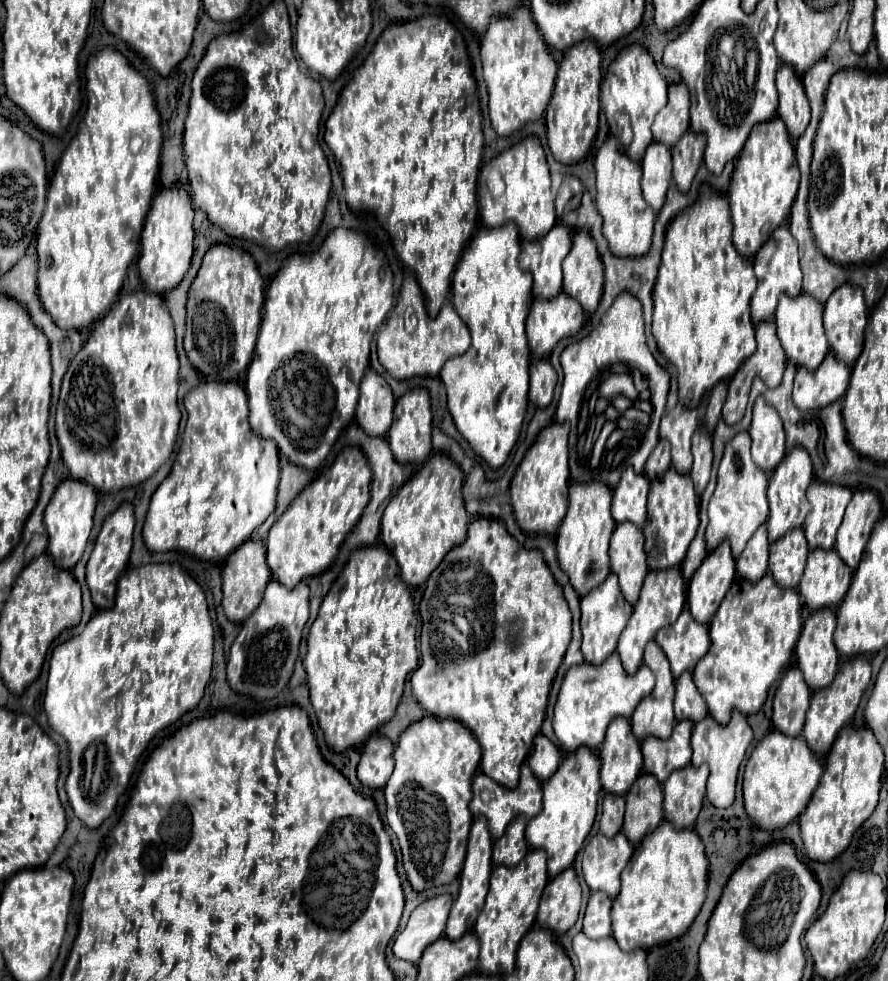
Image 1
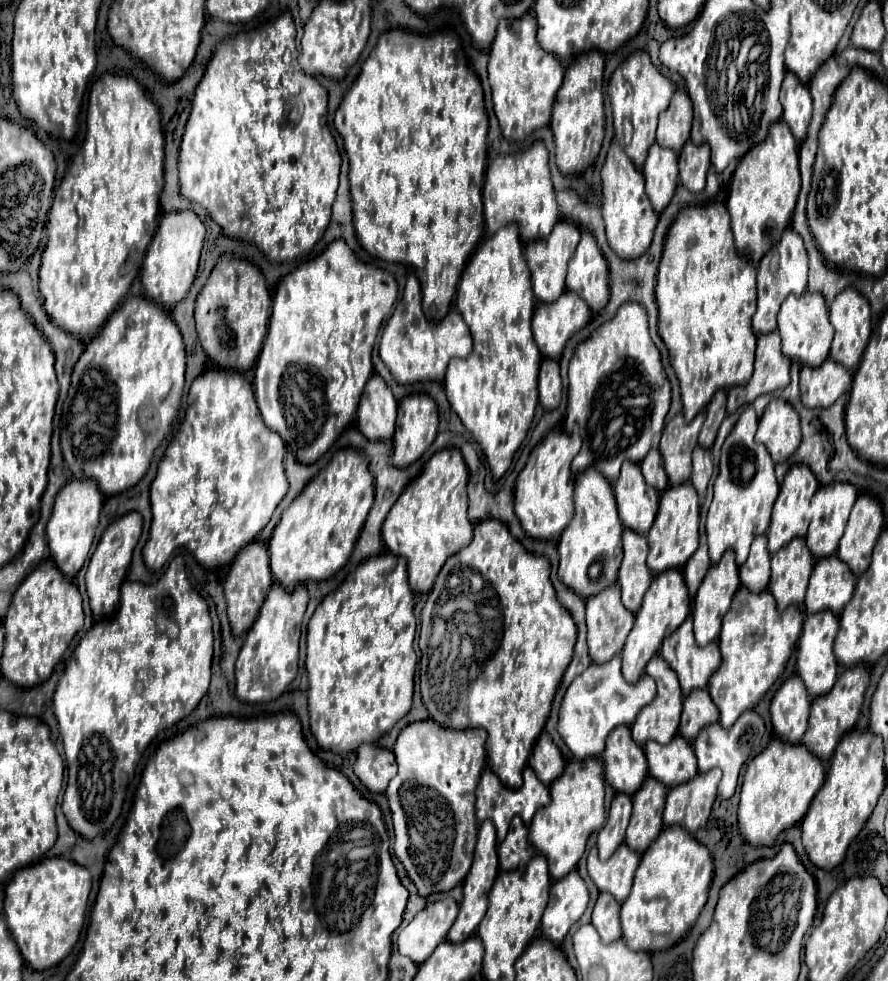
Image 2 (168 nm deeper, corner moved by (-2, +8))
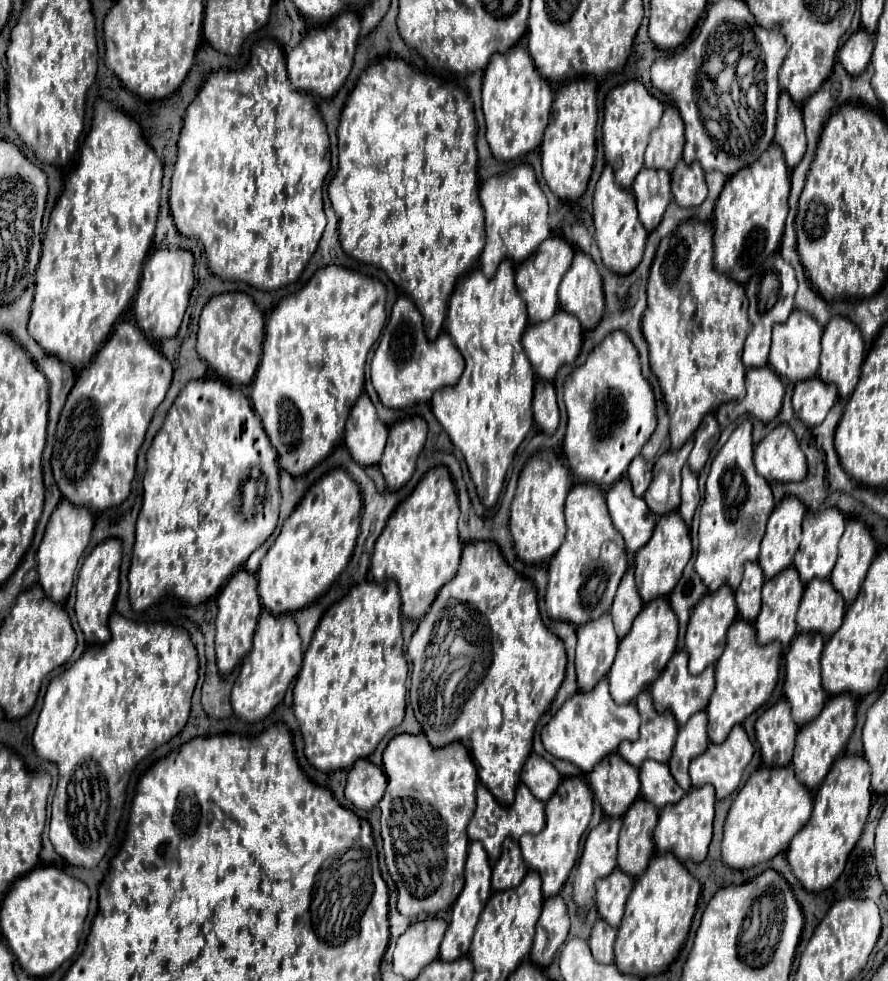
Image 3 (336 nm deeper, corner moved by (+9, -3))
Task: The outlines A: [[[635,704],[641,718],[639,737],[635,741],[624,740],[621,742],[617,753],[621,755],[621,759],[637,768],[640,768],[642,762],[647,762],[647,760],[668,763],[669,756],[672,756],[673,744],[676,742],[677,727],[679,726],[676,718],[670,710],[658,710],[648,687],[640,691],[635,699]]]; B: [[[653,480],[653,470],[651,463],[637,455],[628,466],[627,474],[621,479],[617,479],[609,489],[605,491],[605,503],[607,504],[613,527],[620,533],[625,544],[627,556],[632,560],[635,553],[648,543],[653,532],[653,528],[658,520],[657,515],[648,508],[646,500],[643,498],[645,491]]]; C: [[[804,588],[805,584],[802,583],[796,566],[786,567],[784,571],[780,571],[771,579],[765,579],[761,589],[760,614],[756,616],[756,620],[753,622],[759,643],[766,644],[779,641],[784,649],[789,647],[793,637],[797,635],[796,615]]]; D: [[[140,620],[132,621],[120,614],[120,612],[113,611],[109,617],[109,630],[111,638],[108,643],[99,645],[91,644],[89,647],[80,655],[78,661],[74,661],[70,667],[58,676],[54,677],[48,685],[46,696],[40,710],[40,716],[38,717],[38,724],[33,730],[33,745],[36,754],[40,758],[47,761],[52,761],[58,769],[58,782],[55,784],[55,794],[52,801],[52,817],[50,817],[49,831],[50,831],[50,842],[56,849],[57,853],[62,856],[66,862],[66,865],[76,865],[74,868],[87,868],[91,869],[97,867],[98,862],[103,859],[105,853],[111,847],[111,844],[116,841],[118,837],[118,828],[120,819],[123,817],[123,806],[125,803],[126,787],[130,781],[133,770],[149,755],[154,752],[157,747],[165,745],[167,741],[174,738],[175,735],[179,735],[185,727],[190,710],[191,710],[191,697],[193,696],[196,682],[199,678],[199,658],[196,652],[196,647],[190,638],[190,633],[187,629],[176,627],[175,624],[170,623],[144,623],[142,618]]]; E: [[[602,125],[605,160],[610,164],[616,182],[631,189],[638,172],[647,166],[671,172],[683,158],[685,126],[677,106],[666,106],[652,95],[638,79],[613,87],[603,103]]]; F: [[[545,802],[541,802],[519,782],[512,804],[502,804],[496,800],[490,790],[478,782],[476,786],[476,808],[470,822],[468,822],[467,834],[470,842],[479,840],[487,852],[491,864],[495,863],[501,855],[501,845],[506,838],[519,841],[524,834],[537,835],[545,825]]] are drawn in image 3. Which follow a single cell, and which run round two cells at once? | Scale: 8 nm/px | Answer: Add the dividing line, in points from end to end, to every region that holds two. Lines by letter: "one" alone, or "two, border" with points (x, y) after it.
A: one
B: two, border (626, 474), (631, 483), (632, 491), (642, 498)
C: one
D: one
E: two, border (666, 106), (659, 118), (658, 124), (649, 134), (644, 150), (645, 165)
F: one

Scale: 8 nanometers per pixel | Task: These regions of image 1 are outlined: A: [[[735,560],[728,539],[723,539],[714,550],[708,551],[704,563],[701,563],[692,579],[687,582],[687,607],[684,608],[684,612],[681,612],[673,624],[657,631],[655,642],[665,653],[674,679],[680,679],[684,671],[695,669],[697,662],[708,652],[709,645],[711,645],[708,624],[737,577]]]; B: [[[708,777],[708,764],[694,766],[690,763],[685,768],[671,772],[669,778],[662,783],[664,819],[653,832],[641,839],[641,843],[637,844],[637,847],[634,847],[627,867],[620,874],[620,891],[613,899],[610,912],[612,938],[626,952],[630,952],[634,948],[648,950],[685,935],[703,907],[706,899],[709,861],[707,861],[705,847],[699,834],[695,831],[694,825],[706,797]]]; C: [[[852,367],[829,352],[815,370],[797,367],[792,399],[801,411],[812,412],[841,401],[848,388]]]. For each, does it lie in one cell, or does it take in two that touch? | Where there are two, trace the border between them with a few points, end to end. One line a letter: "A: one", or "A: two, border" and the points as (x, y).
A: two, border (687, 606), (688, 612), (694, 619), (707, 625)
B: two, border (664, 819), (677, 828), (693, 827)
C: one

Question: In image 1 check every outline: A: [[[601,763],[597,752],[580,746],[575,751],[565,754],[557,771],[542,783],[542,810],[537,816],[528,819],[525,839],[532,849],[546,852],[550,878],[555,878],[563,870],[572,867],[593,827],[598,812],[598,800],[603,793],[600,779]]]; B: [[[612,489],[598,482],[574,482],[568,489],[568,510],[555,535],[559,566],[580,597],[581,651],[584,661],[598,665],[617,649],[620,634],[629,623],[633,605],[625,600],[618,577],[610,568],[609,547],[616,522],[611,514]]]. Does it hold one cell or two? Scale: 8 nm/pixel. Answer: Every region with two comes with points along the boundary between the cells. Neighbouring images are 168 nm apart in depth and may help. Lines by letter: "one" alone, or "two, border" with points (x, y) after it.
A: one
B: two, border (612, 571), (601, 583), (580, 597)

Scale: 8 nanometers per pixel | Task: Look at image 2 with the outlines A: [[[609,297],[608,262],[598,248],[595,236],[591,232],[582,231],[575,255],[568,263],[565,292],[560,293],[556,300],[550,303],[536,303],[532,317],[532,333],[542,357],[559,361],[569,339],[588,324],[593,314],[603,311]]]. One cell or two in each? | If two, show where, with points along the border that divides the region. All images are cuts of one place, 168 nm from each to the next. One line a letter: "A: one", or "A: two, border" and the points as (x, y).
A: two, border (565, 289), (570, 289), (577, 293), (593, 313)

